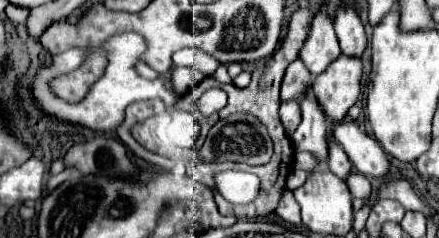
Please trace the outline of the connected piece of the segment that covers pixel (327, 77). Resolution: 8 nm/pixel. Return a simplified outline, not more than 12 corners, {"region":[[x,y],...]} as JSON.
{"region":[[339,56],[313,80],[327,118],[357,102],[363,62]]}

